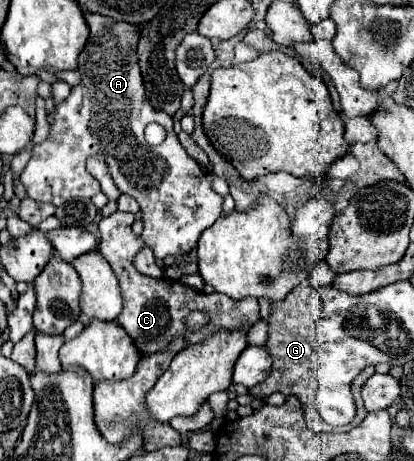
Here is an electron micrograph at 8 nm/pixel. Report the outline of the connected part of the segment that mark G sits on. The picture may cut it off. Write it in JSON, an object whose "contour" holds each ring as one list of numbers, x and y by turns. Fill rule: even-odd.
{"contour":[[305,283,299,285,299,287,295,287,283,301,273,303,273,313,269,317,271,331,269,331,269,339,265,343,267,349,269,349,269,353,271,353,271,357,273,357,273,369,271,369,271,375,263,383,251,387,249,393,253,397,269,397,271,393,277,393,277,391,283,393,283,395,297,395,299,401,305,407,307,425,313,431,317,431,317,433,321,433,321,431,329,431,329,433,331,431,349,431,349,429,357,427,365,419,365,415,367,415,367,411,363,407,363,401,359,397,359,391,361,391,363,381,369,379,375,373,375,369,367,367,359,375,359,379,353,381,353,399,357,403,357,415,355,415,355,419,349,425,341,427,341,429,333,429,331,425,327,425,323,421,323,417,319,417,319,411,317,411,317,405,315,405,315,395,317,395,317,389,319,389,319,383,317,383,317,359,319,359,317,319,321,317,321,313,323,313,323,301,321,301,317,289,313,289,311,285,305,285]]}

